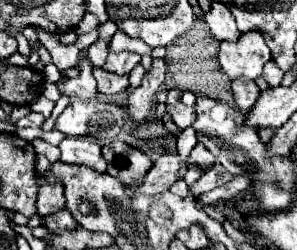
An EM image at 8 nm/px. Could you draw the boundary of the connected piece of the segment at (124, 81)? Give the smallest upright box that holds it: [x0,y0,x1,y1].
[94,68,128,96]

